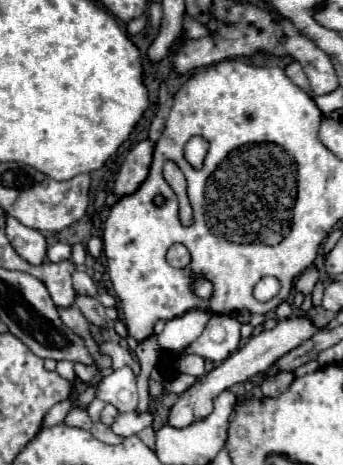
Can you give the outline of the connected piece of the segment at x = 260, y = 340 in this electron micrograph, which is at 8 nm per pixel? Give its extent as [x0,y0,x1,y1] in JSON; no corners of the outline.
[168,316,318,428]

